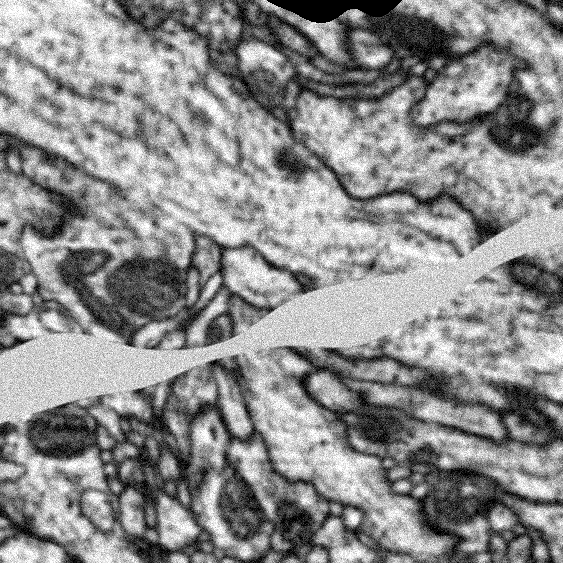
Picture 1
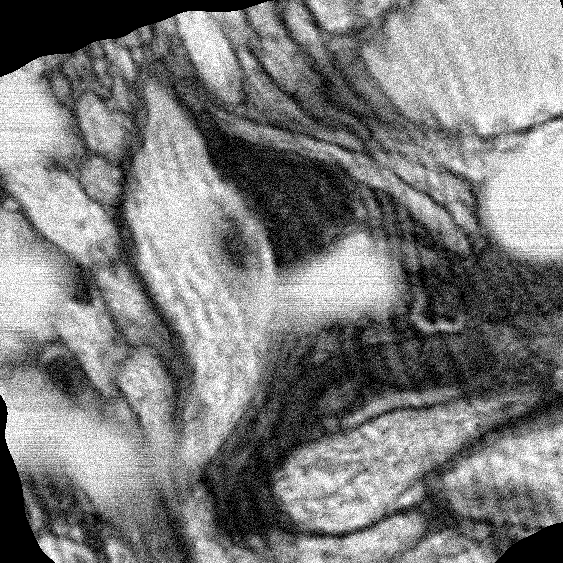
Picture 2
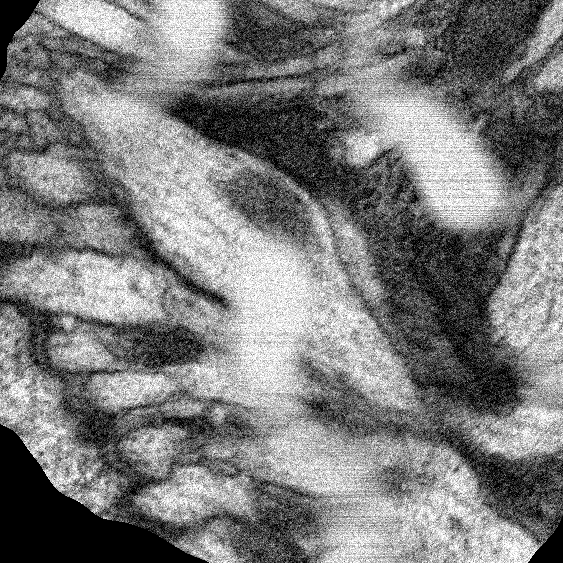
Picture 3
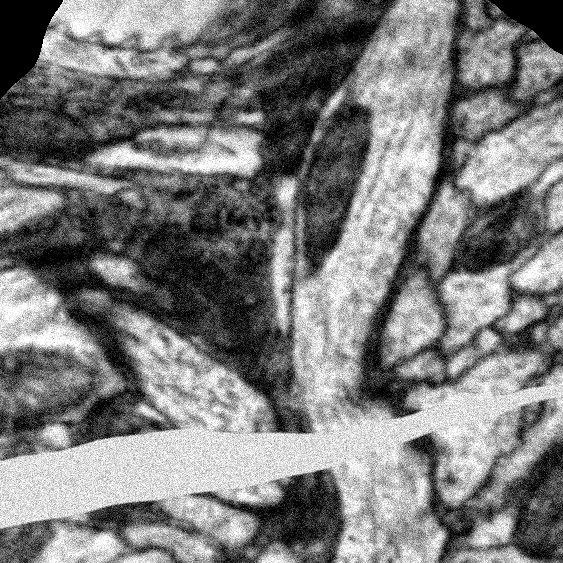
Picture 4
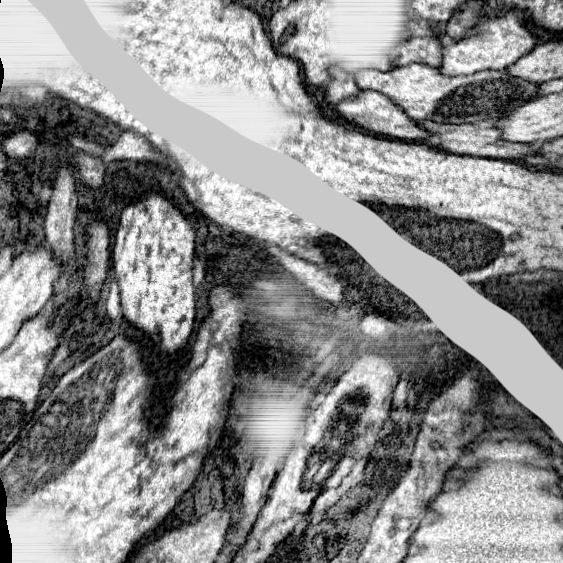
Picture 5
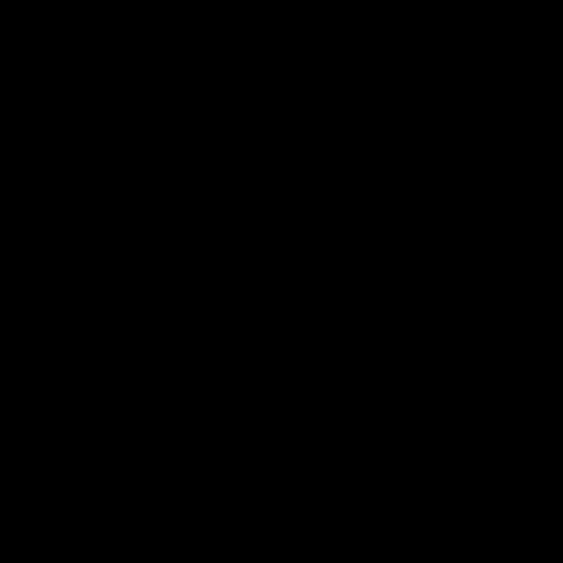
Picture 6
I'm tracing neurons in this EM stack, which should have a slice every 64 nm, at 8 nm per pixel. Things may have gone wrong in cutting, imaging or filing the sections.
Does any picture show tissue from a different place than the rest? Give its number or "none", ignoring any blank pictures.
1

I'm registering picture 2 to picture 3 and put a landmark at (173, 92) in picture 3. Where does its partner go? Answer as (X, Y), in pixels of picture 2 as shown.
(215, 115)

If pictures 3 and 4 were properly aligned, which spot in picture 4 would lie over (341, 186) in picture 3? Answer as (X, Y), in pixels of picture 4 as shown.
(272, 185)

